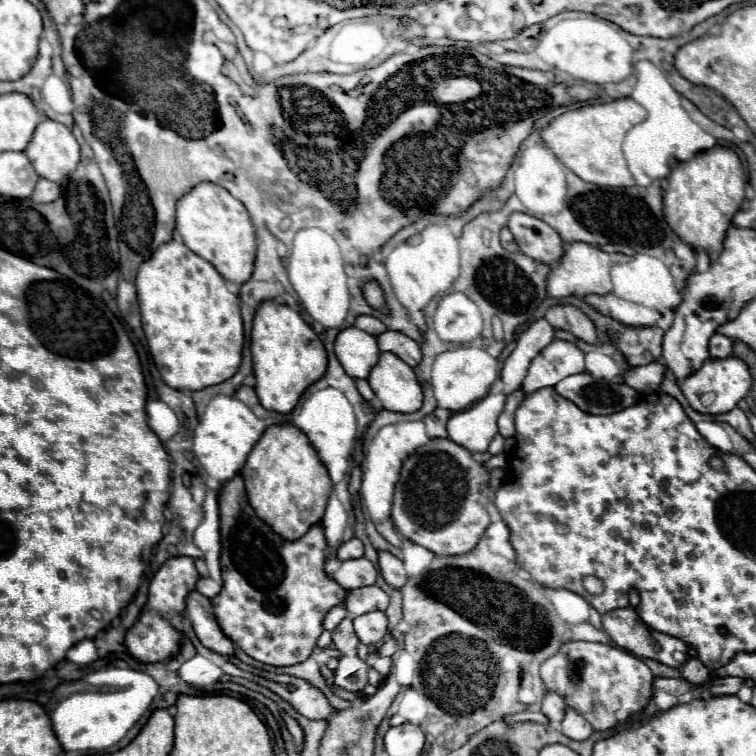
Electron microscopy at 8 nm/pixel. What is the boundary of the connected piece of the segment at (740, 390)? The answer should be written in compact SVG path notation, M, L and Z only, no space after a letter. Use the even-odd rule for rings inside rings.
M734 356L724 358L724 360L706 360L698 372L694 372L692 376L688 376L686 380L680 382L680 390L686 396L688 404L700 414L730 412L730 408L734 408L748 394L750 386L752 386L752 378L750 378L748 366ZM710 394L714 396L712 404L704 404L702 396L710 396Z

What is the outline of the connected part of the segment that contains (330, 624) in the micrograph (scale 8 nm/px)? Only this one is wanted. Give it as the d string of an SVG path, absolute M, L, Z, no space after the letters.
M338 604L338 606L334 606L334 608L326 614L326 618L324 618L322 624L324 624L326 630L332 632L332 630L334 630L334 628L336 628L336 626L346 618L346 616L348 616L348 610L346 610L342 604Z

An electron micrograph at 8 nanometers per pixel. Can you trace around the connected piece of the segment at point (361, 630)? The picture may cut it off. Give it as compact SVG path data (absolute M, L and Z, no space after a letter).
M380 610L362 614L362 616L356 616L356 618L354 618L354 630L356 630L358 640L360 640L364 646L378 644L378 642L382 642L382 638L384 638L386 632L388 632L388 618L386 618L386 614L380 612Z

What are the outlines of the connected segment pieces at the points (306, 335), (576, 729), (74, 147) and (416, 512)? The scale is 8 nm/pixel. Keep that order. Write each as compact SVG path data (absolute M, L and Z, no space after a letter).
M278 302L260 304L254 316L252 344L254 344L252 360L254 360L256 394L266 410L274 410L278 414L292 412L294 404L298 404L304 390L326 374L328 360L320 338L302 320L302 316L292 308L288 308L286 304Z
M566 708L566 716L562 720L560 730L572 740L588 740L592 734L592 726L572 708Z
M40 114L44 120L38 124L24 152L40 178L64 184L80 162L80 146L64 124Z
M448 438L430 440L406 458L394 490L392 522L396 530L434 552L436 556L458 556L470 552L490 526L486 510L490 488L480 476L480 464L462 446Z

